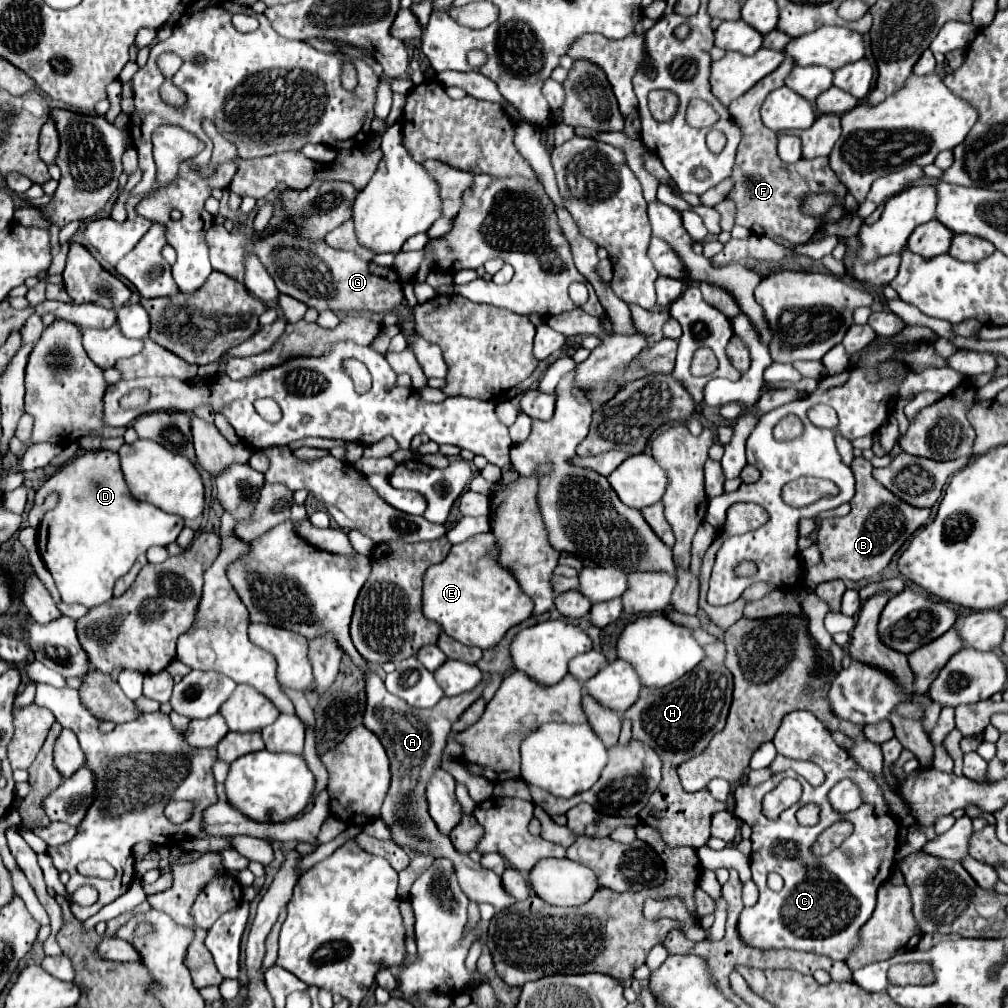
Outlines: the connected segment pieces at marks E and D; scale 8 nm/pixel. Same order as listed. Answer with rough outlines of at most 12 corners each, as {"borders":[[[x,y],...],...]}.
{"borders":[[[492,532],[424,576],[424,616],[482,650],[530,618]],[[110,450],[36,492],[58,494],[38,552],[62,600],[110,602],[150,546],[184,528],[132,496]]]}

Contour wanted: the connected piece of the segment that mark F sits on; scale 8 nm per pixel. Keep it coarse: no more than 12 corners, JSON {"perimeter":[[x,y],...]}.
{"perimeter":[[784,62],[728,110],[742,126],[728,194],[736,224],[806,244],[810,192],[846,186],[828,158],[782,162],[764,98],[794,68]]}

